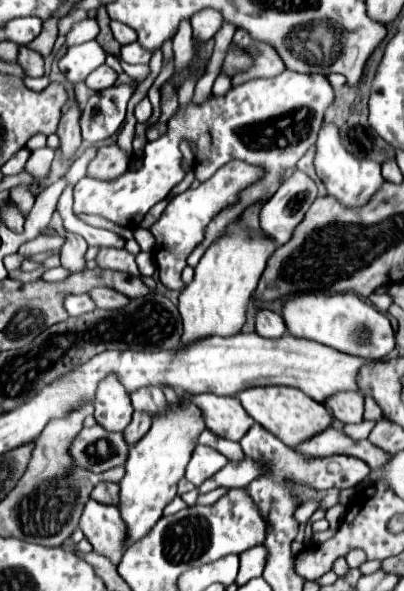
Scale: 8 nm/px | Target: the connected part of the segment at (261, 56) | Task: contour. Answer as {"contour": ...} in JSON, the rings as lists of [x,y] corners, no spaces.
{"contour":[[[236,30],[234,34],[234,44],[242,50],[246,50],[252,58],[250,68],[238,72],[232,76],[232,86],[248,82],[252,78],[262,78],[262,76],[276,76],[284,70],[284,62],[278,58],[276,50],[264,42],[254,42],[244,30]]]}

